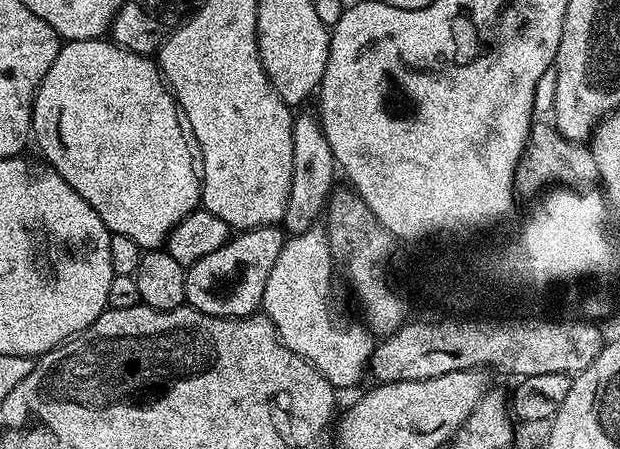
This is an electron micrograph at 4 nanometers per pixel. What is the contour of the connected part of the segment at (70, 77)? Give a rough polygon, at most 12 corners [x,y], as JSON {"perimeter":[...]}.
{"perimeter":[[66,41],[40,157],[142,251],[201,200],[152,57]]}

